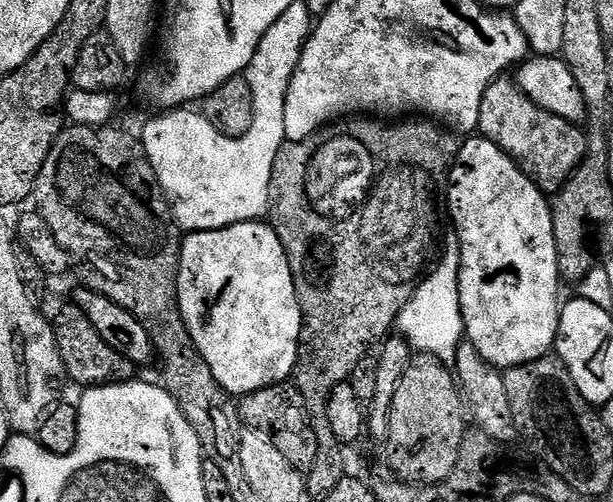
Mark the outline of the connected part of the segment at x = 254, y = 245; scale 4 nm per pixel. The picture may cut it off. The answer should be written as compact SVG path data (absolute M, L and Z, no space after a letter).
M264 221L235 223L213 231L193 231L180 244L178 301L182 321L198 349L210 365L210 373L222 390L243 397L263 387L273 387L290 376L296 343L306 330L300 311L301 296L295 291L294 277L276 230Z

